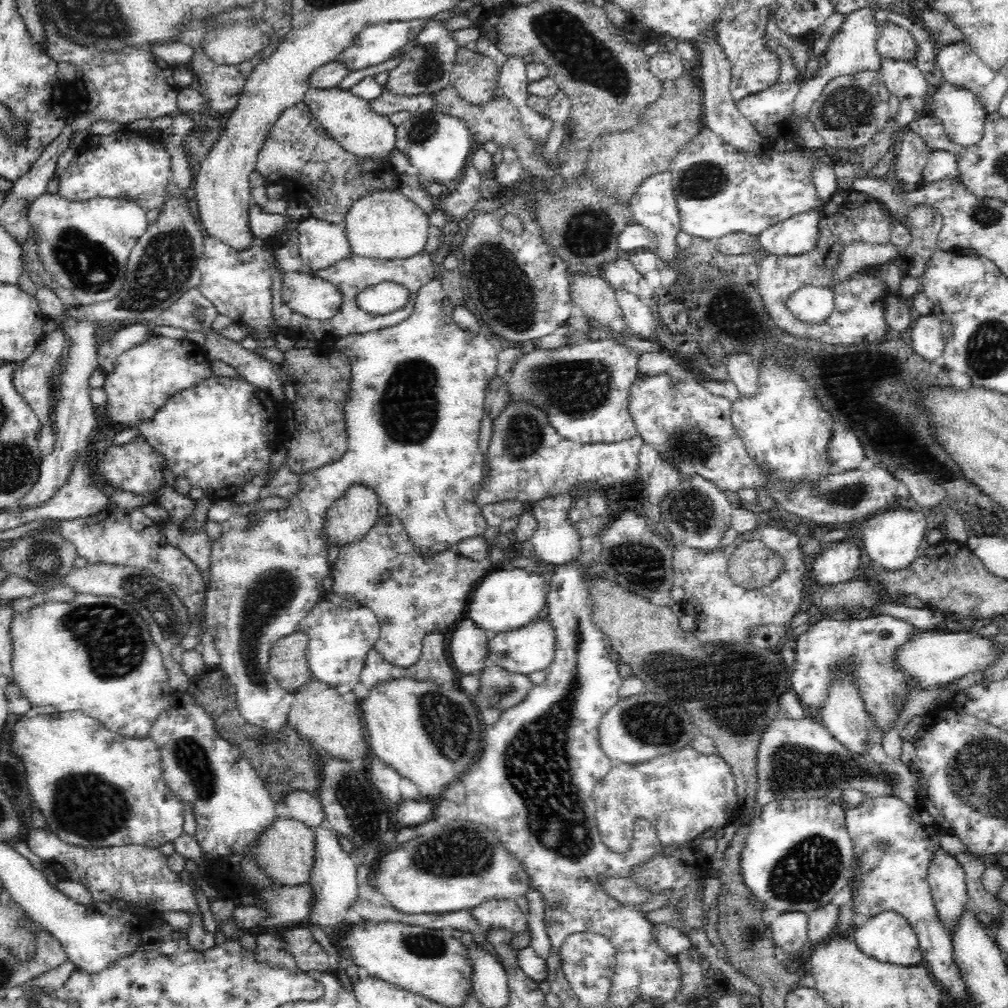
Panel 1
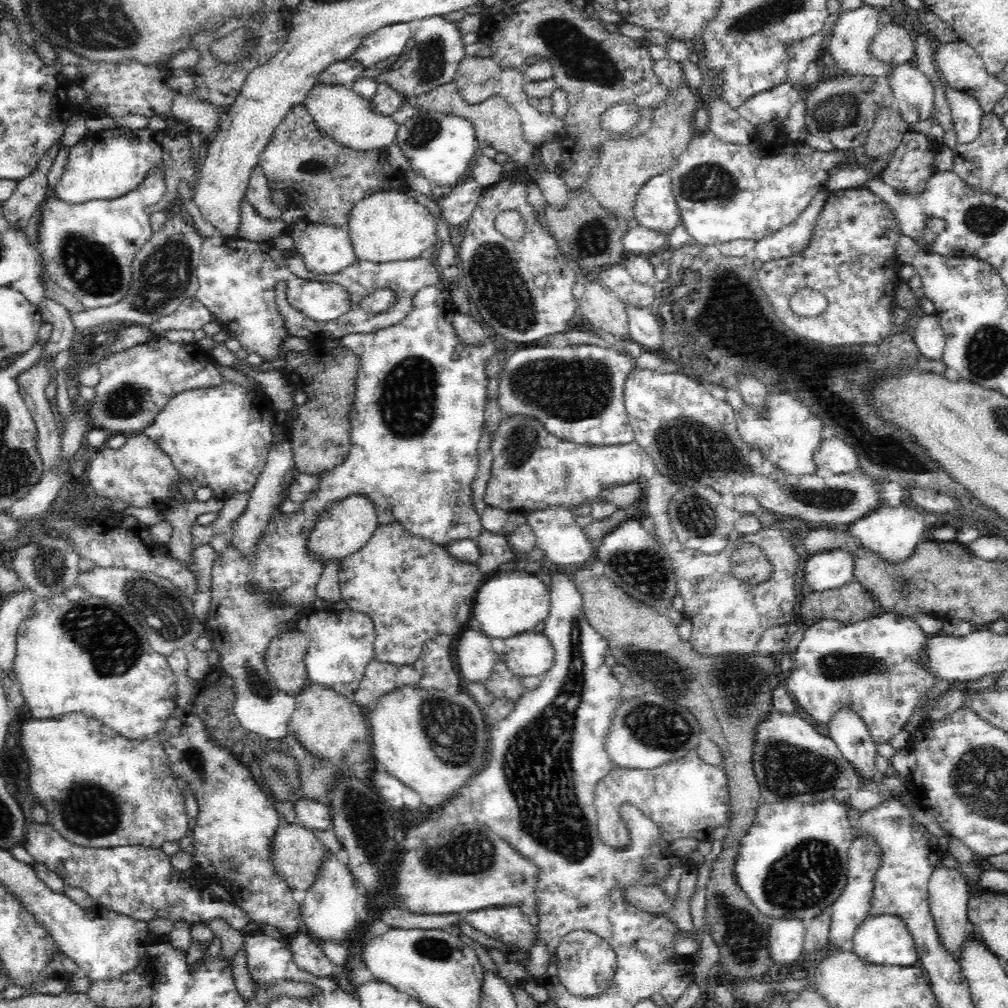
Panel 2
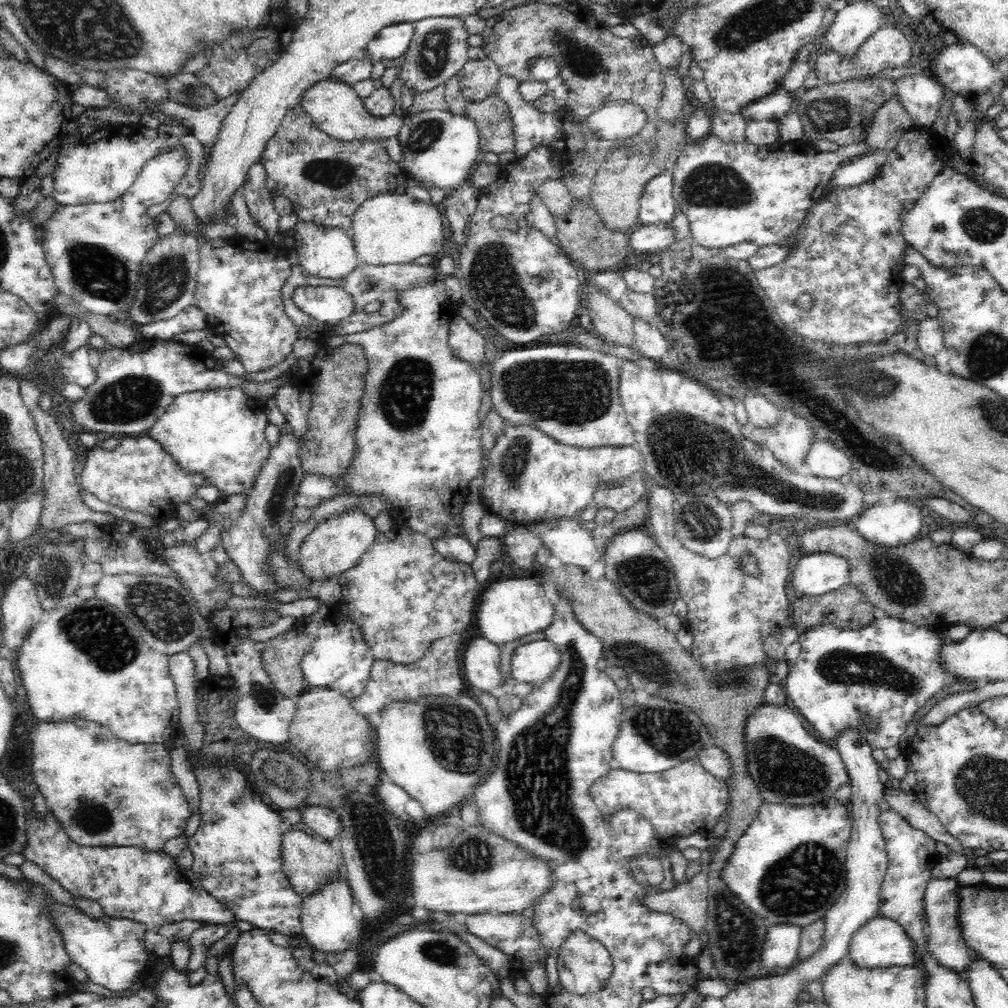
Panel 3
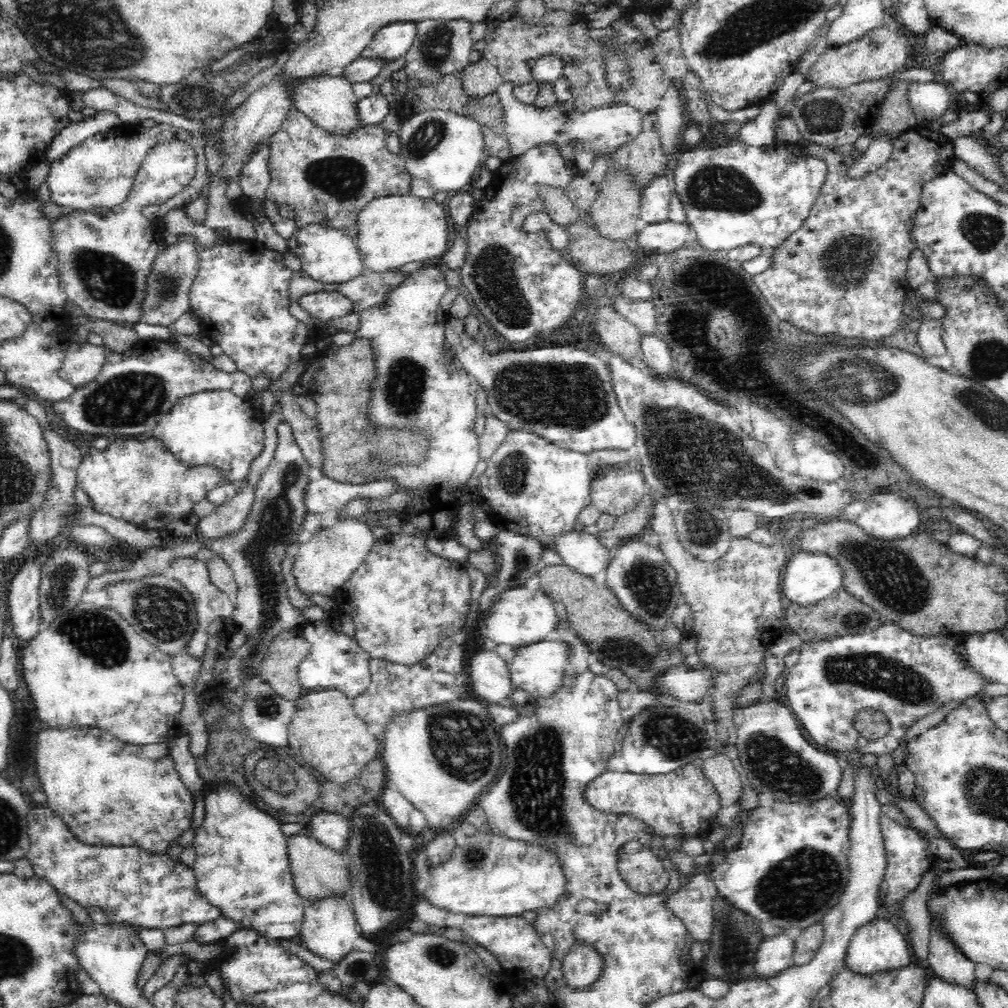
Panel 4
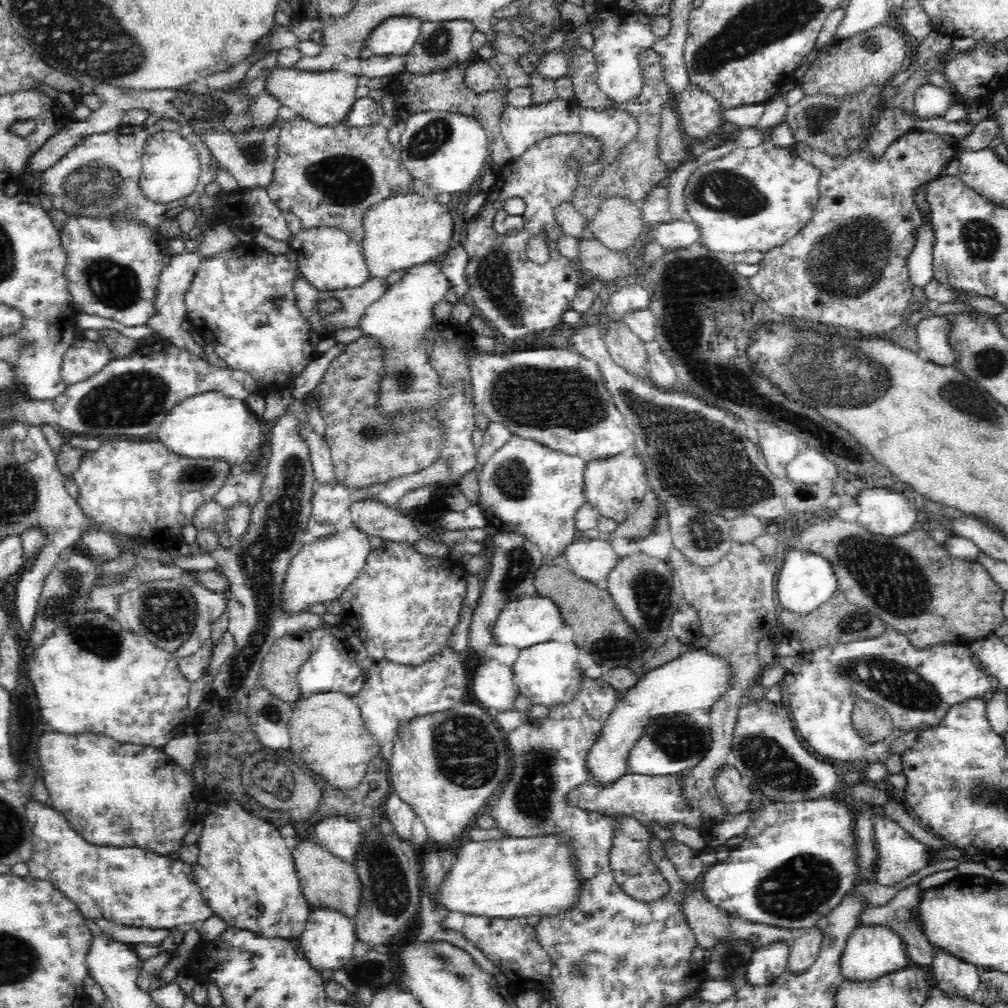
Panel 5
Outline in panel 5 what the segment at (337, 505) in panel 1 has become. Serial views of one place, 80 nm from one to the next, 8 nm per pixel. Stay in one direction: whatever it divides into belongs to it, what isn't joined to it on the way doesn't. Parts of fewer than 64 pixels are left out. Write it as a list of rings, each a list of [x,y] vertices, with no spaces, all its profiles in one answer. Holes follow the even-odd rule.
[[[358,526],[345,530],[337,528],[335,533],[317,538],[313,544],[302,545],[301,550],[291,558],[282,588],[283,606],[286,606],[287,614],[309,612],[314,604],[340,598],[348,585],[356,580],[371,550],[369,536]]]

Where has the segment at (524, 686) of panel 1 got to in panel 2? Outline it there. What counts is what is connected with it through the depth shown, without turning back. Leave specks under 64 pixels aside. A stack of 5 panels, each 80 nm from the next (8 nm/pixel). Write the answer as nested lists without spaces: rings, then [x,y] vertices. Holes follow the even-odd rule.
[[[496,660],[492,670],[488,672],[488,678],[484,678],[486,693],[495,700],[504,700],[514,703],[526,693],[522,676],[512,674],[504,662]]]

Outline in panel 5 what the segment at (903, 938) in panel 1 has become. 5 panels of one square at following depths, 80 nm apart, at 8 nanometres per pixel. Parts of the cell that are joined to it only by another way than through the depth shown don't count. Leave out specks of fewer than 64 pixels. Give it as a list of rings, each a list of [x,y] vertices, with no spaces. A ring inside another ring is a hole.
[[[858,926],[846,941],[843,956],[840,961],[840,972],[850,982],[870,982],[890,974],[892,971],[902,970],[910,964],[905,949],[905,943],[890,926]]]

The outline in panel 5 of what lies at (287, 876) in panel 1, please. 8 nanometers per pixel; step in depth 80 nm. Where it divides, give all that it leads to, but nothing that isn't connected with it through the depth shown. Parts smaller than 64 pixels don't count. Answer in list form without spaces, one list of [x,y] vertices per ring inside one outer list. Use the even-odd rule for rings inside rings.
[[[306,838],[297,840],[296,846],[292,848],[292,860],[300,880],[302,893],[311,908],[330,906],[332,910],[343,911],[348,918],[354,920],[363,895],[363,883],[358,877],[356,866],[340,860],[314,840]]]

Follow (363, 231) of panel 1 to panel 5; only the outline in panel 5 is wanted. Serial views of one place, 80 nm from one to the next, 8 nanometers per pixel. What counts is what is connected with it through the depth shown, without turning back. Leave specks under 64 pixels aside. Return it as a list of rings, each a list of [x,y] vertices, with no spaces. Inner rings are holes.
[[[426,186],[425,192],[414,194],[396,195],[376,202],[364,212],[362,226],[364,239],[360,246],[364,253],[364,260],[369,268],[369,274],[374,278],[386,279],[392,272],[422,265],[431,261],[439,261],[451,248],[452,236],[454,236],[454,218],[446,205],[436,201],[436,196],[444,192],[438,192],[432,186]]]

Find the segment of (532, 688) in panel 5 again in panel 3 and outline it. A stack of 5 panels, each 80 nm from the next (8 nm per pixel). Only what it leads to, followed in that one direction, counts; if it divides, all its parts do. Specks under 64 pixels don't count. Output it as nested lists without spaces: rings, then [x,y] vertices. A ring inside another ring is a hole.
[[[524,638],[509,656],[512,678],[516,682],[532,682],[535,688],[560,666],[560,651],[548,638]]]

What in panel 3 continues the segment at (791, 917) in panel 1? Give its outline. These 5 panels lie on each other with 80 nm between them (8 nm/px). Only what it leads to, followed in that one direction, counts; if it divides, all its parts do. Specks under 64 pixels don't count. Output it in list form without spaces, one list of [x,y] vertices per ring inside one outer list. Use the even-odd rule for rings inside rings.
[[[773,924],[766,935],[761,950],[761,968],[770,975],[776,968],[790,968],[795,965],[803,926]]]

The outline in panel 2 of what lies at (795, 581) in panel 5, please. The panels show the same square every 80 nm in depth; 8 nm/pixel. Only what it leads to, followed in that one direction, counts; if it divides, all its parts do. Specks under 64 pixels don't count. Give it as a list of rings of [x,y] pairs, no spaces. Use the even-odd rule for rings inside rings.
[[[840,546],[810,555],[803,573],[814,591],[840,587],[856,579],[855,552]]]

